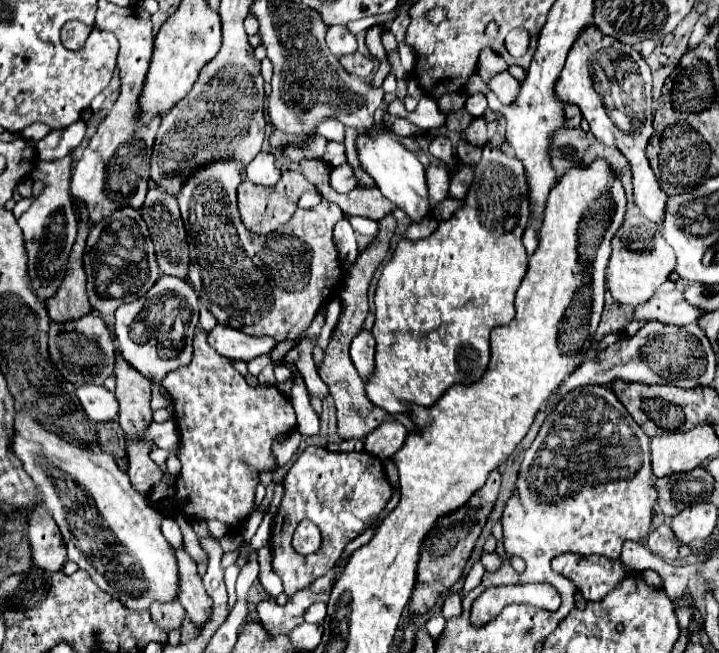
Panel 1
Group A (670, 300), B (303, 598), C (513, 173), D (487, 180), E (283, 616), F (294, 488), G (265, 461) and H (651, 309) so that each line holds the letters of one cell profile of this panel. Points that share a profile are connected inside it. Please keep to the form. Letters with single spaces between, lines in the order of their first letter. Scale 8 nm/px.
A H
B E
C D
F
G

